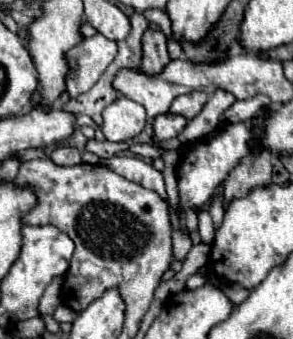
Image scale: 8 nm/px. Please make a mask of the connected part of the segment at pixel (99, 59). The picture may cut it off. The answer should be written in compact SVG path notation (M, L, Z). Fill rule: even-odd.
M101 34L85 38L81 44L71 48L67 52L67 60L71 64L71 72L67 76L69 96L77 98L79 94L87 92L99 80L99 76L105 72L105 68L113 62L115 56L117 44Z

